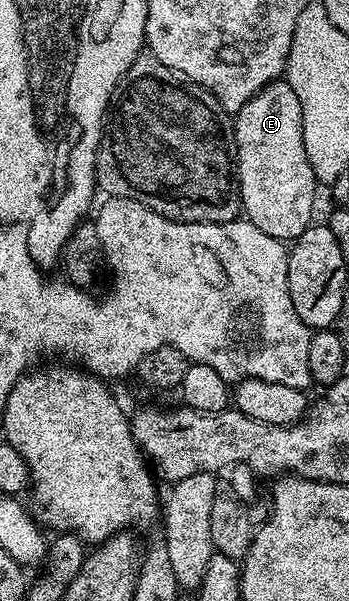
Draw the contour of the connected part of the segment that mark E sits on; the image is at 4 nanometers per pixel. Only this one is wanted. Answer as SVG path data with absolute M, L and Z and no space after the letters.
M279 77L256 97L248 100L232 119L234 125L234 146L236 148L236 170L238 188L242 194L242 211L256 229L264 229L268 237L276 237L283 241L293 241L306 232L311 226L314 215L314 194L320 190L320 184L314 178L314 170L308 161L308 153L304 149L304 133L302 132L302 110L300 97L292 89L285 78Z

